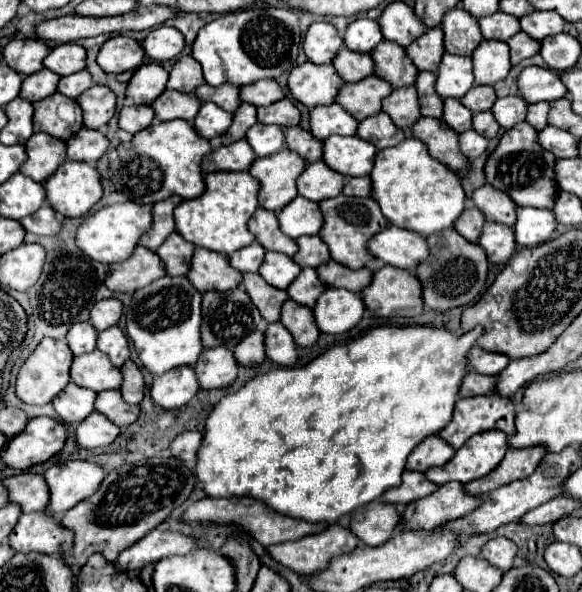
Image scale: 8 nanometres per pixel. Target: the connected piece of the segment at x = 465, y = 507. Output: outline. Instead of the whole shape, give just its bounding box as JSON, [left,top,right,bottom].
[401,481,481,529]

